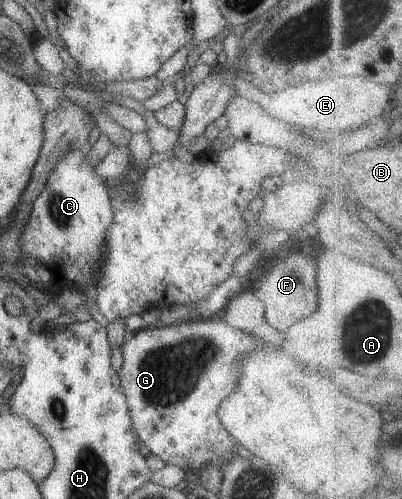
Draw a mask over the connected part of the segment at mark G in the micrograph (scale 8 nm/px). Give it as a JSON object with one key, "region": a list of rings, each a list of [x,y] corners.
{"region":[[[207,315],[178,325],[142,327],[127,336],[121,345],[123,362],[117,374],[132,429],[149,453],[185,472],[199,471],[202,467],[221,470],[236,457],[236,441],[220,427],[216,407],[236,385],[240,355],[258,349],[260,341]]]}

